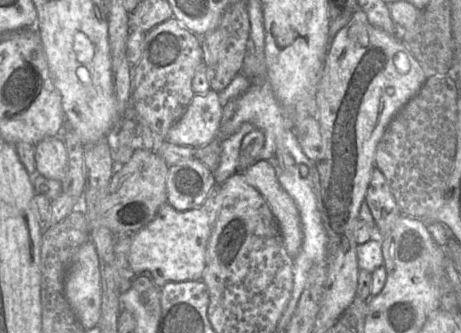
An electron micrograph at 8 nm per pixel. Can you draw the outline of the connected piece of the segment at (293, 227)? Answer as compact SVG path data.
M259 160L247 167L245 170L238 172L243 172L247 182L259 191L259 193L262 195L262 197L269 205L270 210L277 222L286 251L290 257L295 258L301 251L303 244L303 231L300 214L293 198L282 188L281 184L279 183L274 166L270 164L268 161Z

